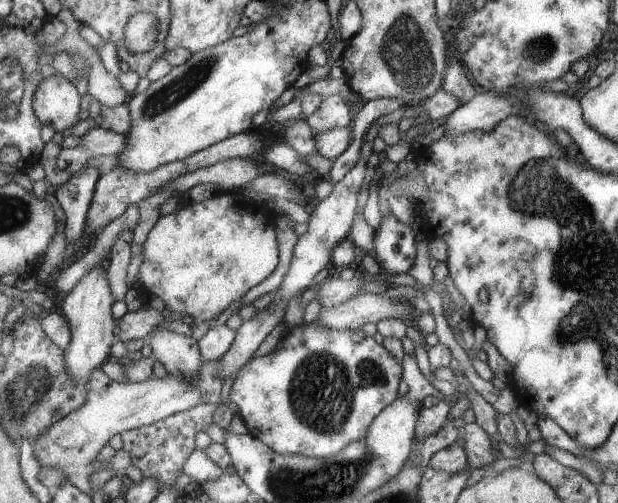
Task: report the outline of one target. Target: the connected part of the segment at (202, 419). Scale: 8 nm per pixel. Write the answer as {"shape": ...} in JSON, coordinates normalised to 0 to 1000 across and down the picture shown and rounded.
{"shape":[[[332,801],[317,809],[286,819],[280,829],[264,833],[246,845],[225,853],[212,853],[196,863],[199,891],[215,909],[214,922],[223,928],[235,948],[254,948],[273,968],[299,952],[298,930],[303,913],[319,891],[316,871],[322,859],[330,859],[345,843],[345,831],[361,801]]]}

